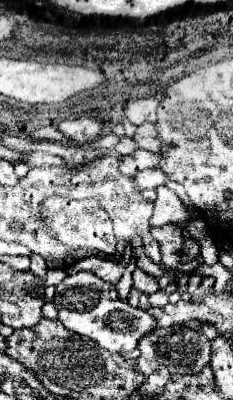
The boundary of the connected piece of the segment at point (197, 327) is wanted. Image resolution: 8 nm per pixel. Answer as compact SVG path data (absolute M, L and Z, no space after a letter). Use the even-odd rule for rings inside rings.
M187 321L181 325L173 325L167 329L155 329L155 333L145 335L139 341L139 359L137 359L137 369L145 375L155 373L159 367L167 367L171 373L201 373L201 369L205 365L209 365L211 361L211 343L205 337L203 329L201 329L201 321ZM171 341L171 343L167 343Z

